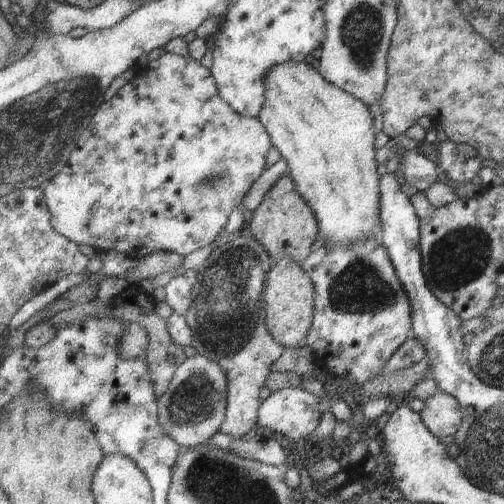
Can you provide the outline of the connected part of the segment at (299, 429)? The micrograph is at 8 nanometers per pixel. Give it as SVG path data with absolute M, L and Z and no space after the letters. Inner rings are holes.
M287 387L262 400L258 416L258 429L269 428L274 435L283 435L291 442L307 440L321 424L321 416L329 406L325 397L312 394L302 387Z

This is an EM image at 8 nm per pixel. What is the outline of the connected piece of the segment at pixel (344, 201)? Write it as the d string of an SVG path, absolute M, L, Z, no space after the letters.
M286 62L275 66L267 80L266 103L258 118L271 135L272 143L281 158L290 166L290 176L297 183L299 194L316 211L320 239L324 246L341 248L353 244L365 244L369 239L380 239L382 176L377 174L375 160L375 130L369 106L357 100L353 94L331 84L317 72L311 63Z

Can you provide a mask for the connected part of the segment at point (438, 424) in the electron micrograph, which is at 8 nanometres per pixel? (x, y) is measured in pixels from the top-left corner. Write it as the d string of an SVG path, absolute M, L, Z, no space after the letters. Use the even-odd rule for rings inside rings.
M442 391L425 402L421 415L427 428L438 438L455 436L464 417L459 400Z

